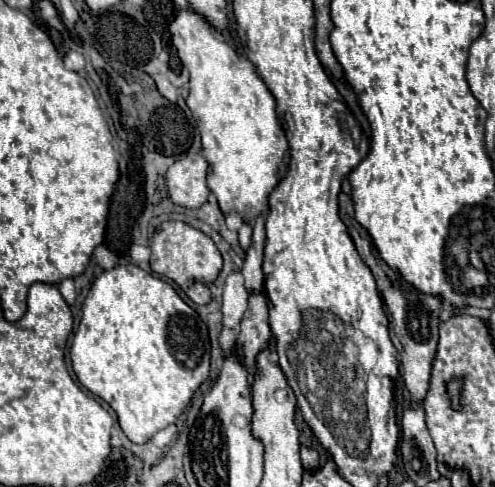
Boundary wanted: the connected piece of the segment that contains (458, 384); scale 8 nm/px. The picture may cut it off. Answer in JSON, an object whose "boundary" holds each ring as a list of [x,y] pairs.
{"boundary":[[[452,379],[446,383],[446,389],[450,393],[450,405],[454,405],[454,409],[462,409],[460,405],[460,393],[462,393],[462,379]]]}

